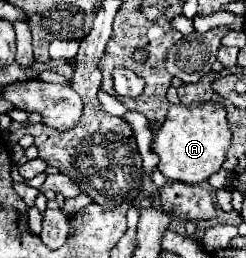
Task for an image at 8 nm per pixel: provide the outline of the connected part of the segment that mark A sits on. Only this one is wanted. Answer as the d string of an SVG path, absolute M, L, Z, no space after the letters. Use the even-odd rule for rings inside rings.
M204 102L202 106L178 104L170 106L164 126L152 140L152 150L159 156L158 170L166 178L184 184L200 184L220 170L226 150L230 148L230 140L226 108L220 102Z

